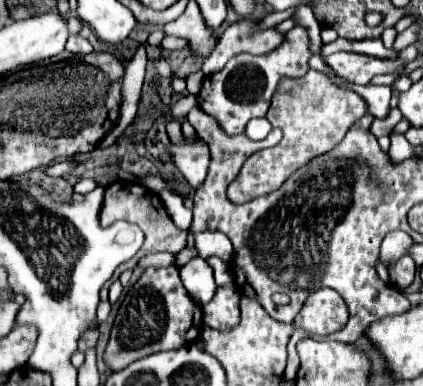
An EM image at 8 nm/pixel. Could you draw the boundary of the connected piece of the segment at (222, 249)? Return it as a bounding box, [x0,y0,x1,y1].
[194,232,232,262]

